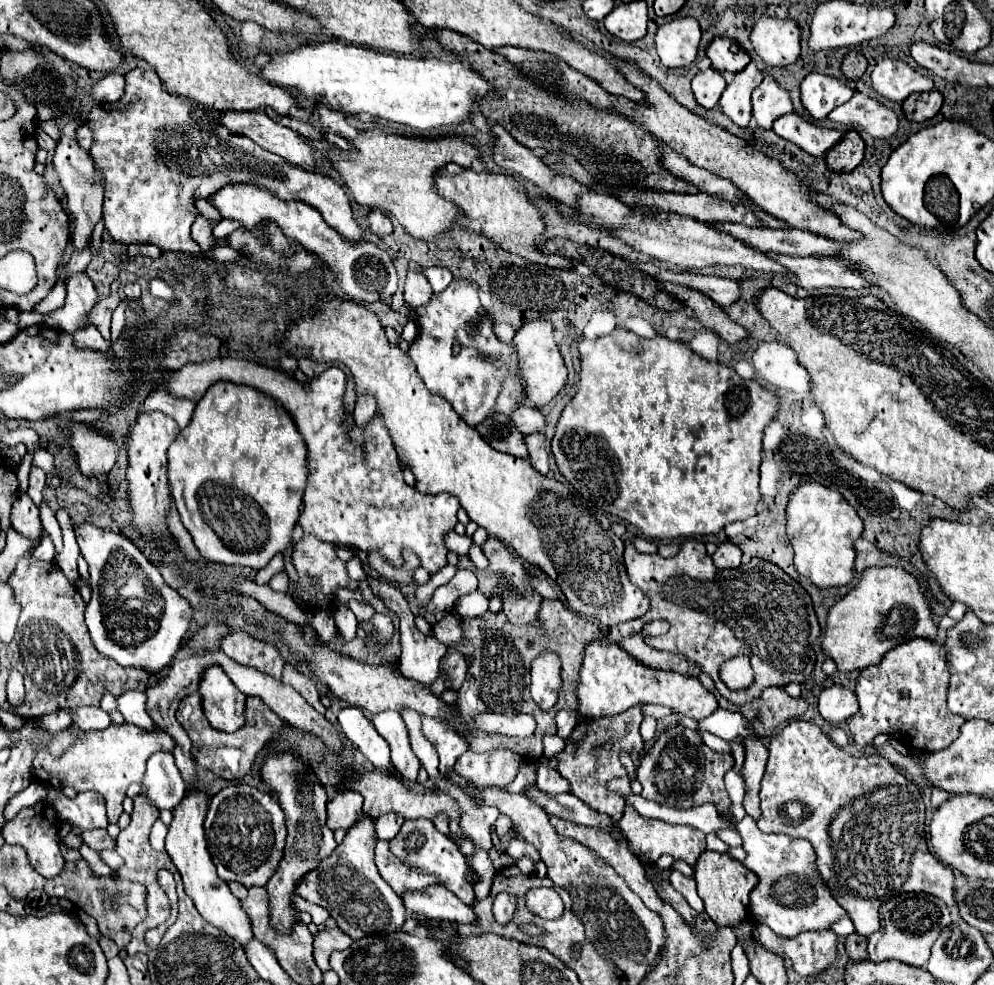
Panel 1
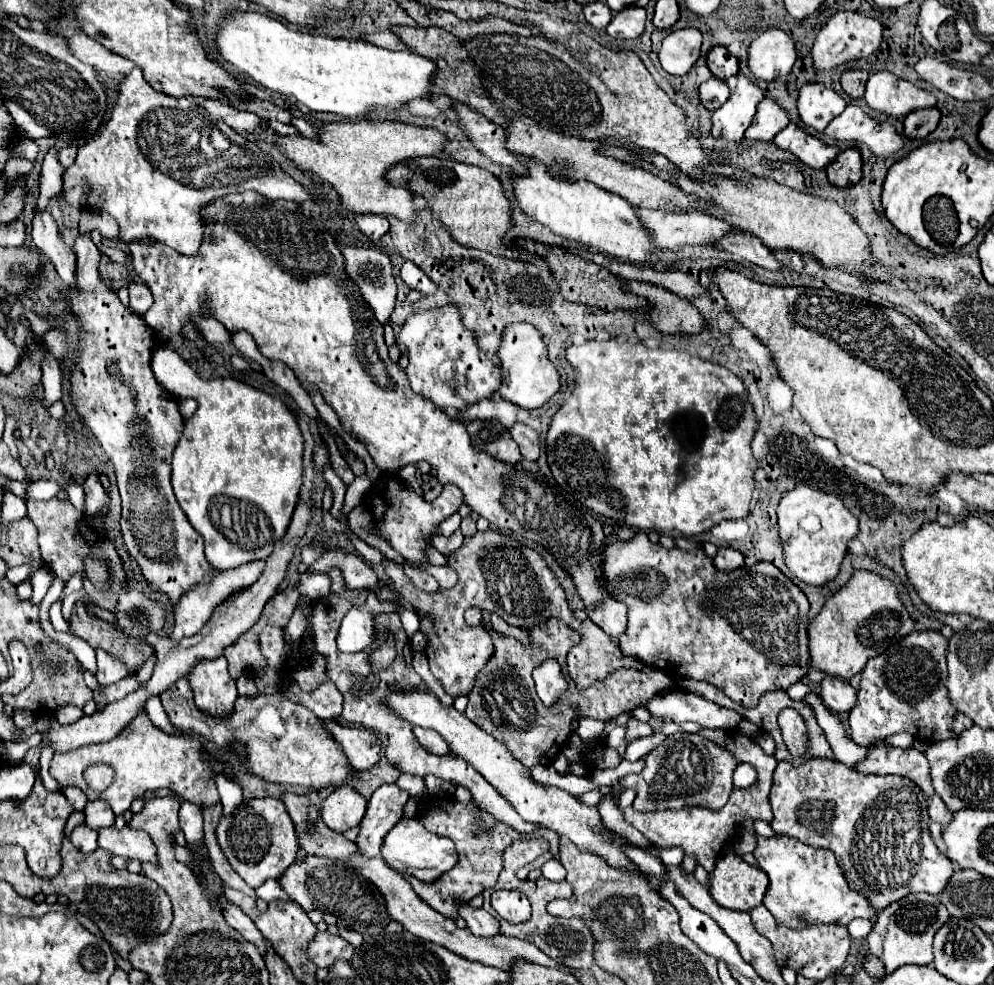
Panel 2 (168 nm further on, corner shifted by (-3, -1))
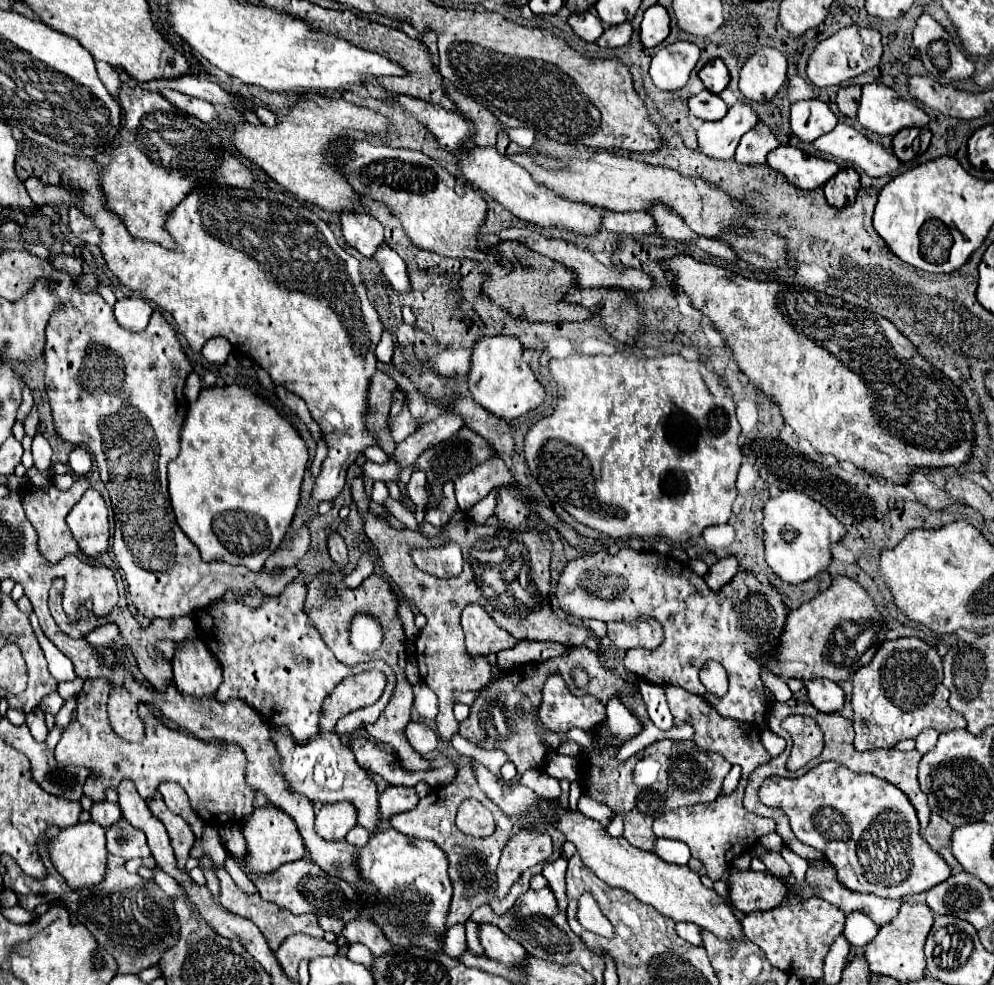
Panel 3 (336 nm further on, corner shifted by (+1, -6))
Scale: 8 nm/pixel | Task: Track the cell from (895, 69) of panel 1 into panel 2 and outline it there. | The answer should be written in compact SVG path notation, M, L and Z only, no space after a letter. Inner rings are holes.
M889 71L869 77L865 101L871 109L891 117L905 117L917 109L935 107L935 97L929 91L923 91Z

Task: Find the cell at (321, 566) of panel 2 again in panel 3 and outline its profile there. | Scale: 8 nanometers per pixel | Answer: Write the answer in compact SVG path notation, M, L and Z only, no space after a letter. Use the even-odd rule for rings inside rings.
M329 532L329 542L327 542L327 548L331 560L337 564L337 566L347 566L349 558L347 558L347 546L343 542L343 538L335 532Z

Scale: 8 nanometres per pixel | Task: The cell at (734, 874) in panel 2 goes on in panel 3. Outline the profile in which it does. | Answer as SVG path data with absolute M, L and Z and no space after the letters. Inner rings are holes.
M731 866L727 876L729 886L729 904L743 914L757 910L771 910L779 906L787 894L787 888L781 880L767 872L739 870Z

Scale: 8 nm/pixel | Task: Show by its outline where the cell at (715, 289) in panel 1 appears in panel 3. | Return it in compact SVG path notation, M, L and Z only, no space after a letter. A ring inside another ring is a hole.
M507 228L507 230L501 230L499 232L499 238L501 240L517 240L517 242L523 242L527 244L531 250L543 254L543 256L549 256L565 266L569 266L573 272L575 272L575 278L577 278L577 286L579 288L601 288L601 286L607 286L607 288L625 288L625 290L633 290L633 292L649 292L653 290L655 282L653 282L653 276L647 274L647 272L641 272L637 268L617 268L613 264L603 264L599 262L591 252L587 250L581 250L573 244L567 244L563 240L549 240L529 228Z

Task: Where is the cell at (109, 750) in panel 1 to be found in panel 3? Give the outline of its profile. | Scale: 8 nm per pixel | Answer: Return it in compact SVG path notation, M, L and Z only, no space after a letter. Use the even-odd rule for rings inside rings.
M93 678L93 680L85 680L83 690L77 696L77 720L71 722L63 734L61 740L55 748L55 758L57 764L61 766L87 766L93 772L99 774L99 778L90 777L83 786L83 794L89 796L93 802L103 802L106 800L105 791L117 790L117 786L125 780L133 782L137 792L141 794L141 798L149 800L153 798L153 794L157 792L157 786L161 786L163 782L177 782L183 786L183 790L187 792L193 812L197 812L197 816L211 826L219 826L223 822L229 820L243 820L253 812L253 796L255 792L245 784L245 754L241 752L241 748L237 746L229 746L229 744L217 744L217 742L203 742L197 740L195 736L171 730L167 726L163 726L153 712L141 702L139 704L139 718L145 726L145 738L137 744L125 742L123 738L119 738L107 718L107 700L111 696L113 684L107 678Z

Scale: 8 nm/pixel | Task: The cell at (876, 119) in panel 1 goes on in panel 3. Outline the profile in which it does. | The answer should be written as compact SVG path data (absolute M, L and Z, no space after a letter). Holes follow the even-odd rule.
M839 122L831 132L817 138L813 146L835 158L855 162L873 178L891 174L901 164L893 150L885 150L879 142L869 140L847 122Z

